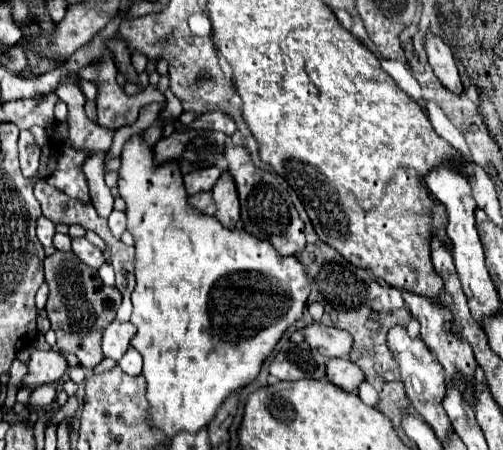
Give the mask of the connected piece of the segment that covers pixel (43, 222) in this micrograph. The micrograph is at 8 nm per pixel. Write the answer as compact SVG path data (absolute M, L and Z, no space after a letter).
M39 217L37 219L37 237L39 237L41 245L45 247L45 251L51 251L53 235L55 235L55 225L47 217Z

